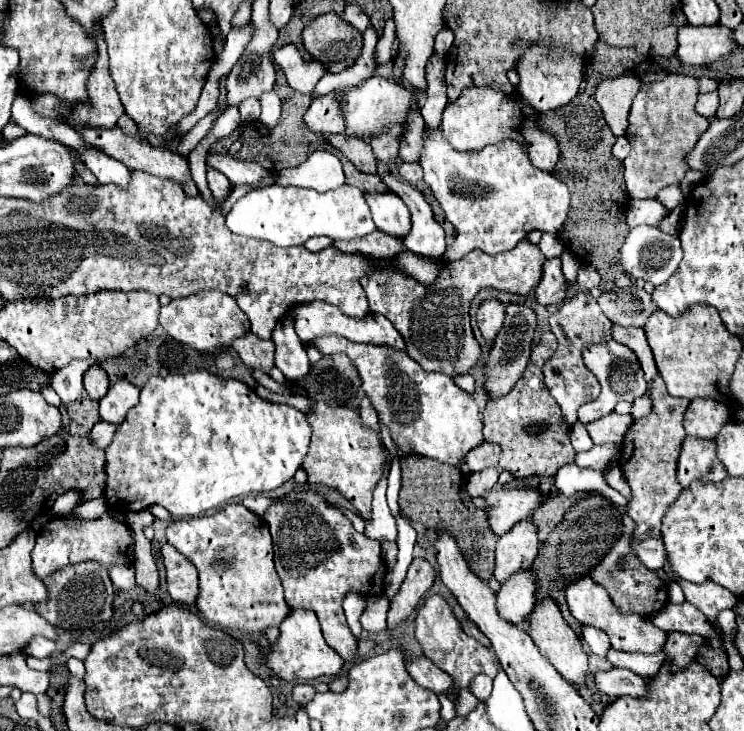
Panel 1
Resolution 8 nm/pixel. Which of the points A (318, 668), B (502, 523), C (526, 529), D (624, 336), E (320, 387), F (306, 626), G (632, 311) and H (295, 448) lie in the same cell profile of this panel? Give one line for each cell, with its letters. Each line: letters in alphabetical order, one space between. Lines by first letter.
A F
B
C
D
E
G
H

